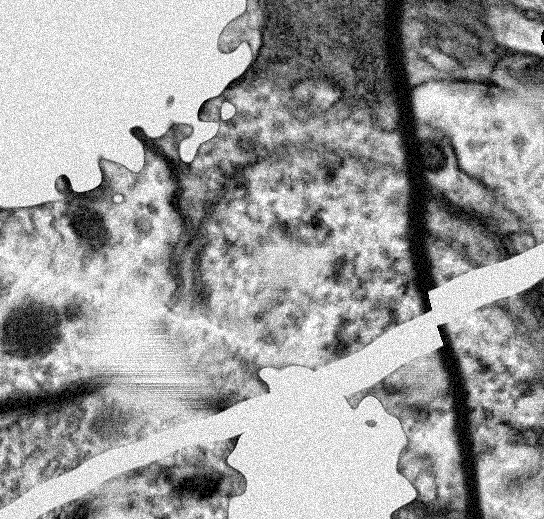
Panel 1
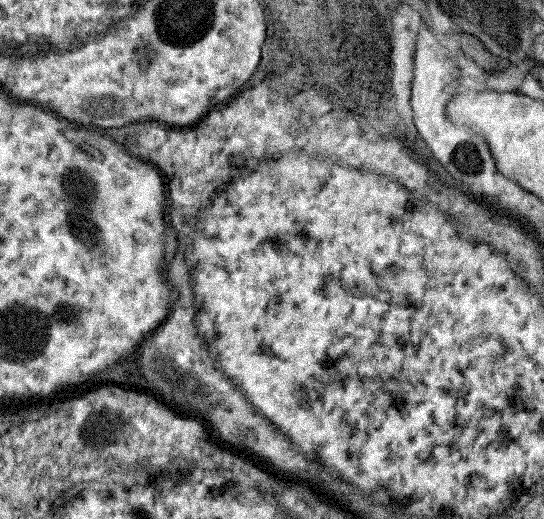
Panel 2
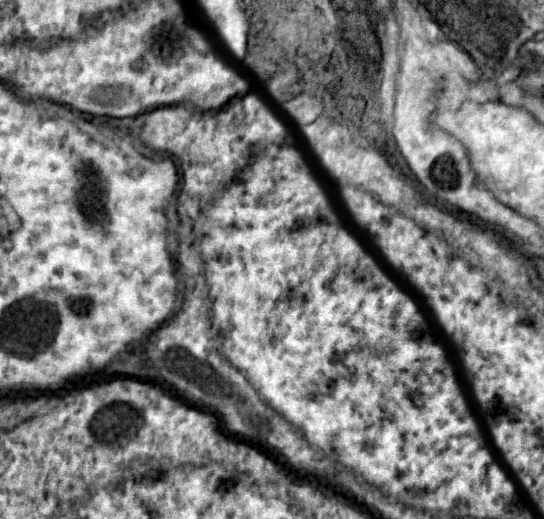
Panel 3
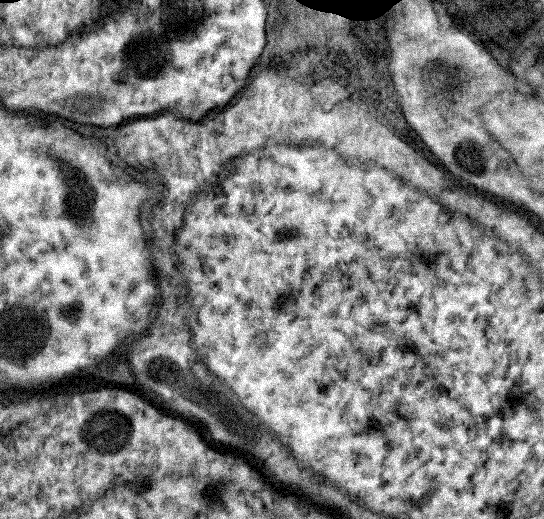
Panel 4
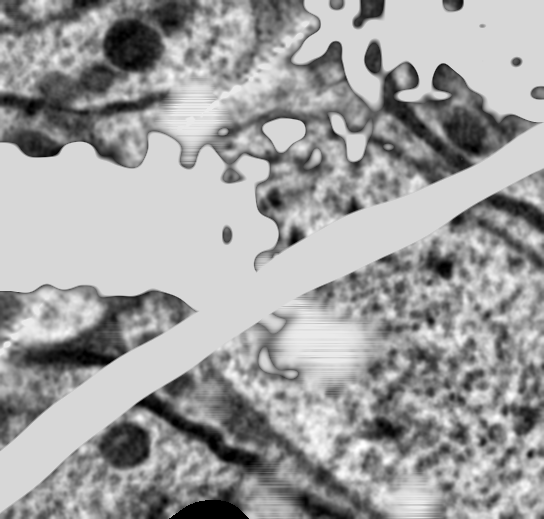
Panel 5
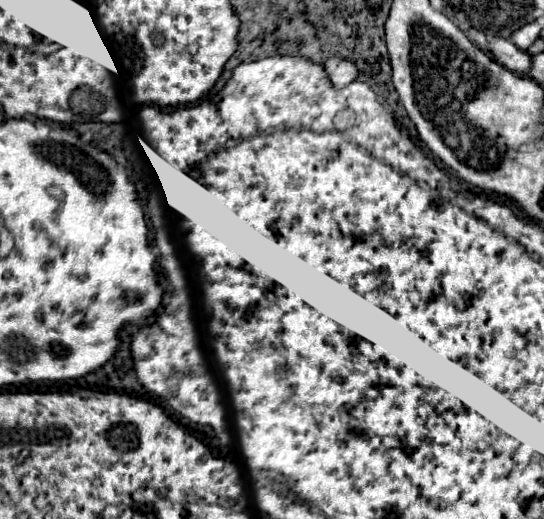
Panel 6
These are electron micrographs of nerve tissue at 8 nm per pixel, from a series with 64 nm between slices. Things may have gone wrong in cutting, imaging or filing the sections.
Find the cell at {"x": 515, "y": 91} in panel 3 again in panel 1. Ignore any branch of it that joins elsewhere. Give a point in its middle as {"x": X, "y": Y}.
{"x": 509, "y": 83}

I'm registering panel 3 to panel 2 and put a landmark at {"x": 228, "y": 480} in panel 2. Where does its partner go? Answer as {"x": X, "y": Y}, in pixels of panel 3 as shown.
{"x": 242, "y": 471}

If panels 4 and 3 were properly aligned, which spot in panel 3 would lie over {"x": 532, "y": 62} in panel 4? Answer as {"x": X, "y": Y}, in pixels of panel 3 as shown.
{"x": 517, "y": 71}

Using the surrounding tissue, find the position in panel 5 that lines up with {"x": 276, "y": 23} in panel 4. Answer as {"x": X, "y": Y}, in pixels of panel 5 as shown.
{"x": 269, "y": 23}

